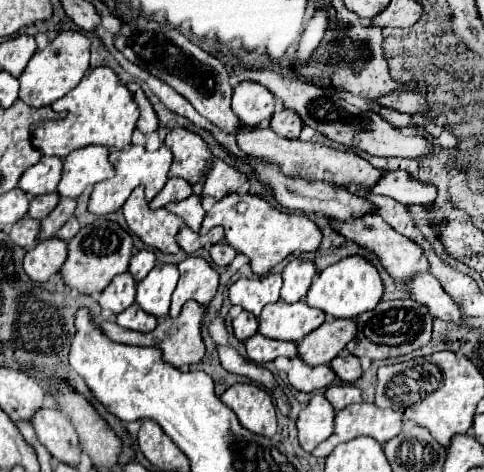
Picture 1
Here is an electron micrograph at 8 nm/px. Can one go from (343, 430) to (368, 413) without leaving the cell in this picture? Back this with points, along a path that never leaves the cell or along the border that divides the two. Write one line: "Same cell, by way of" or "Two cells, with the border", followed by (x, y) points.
Same cell, by way of (355, 425)

